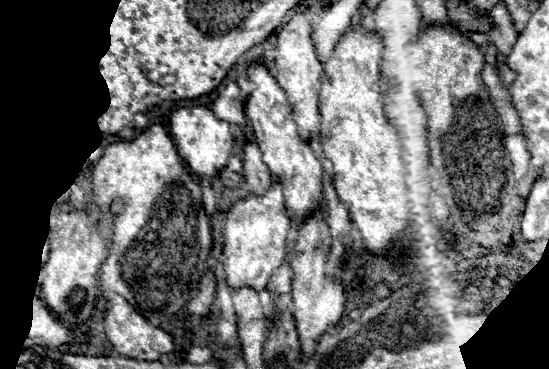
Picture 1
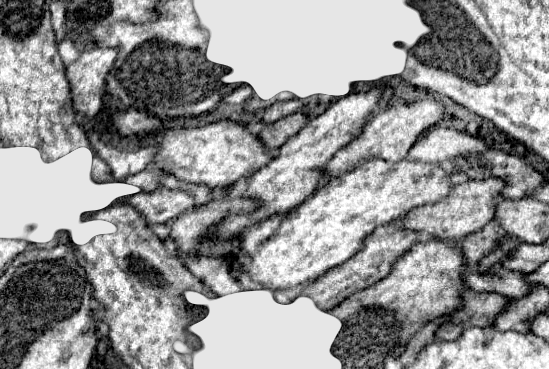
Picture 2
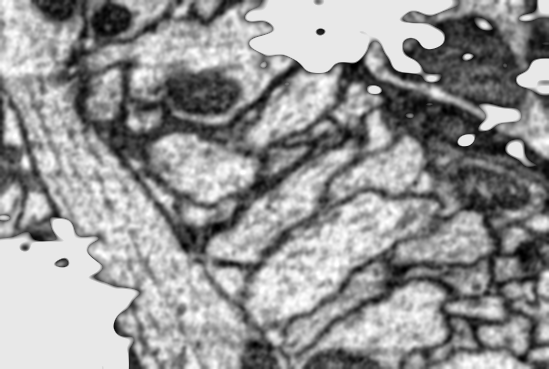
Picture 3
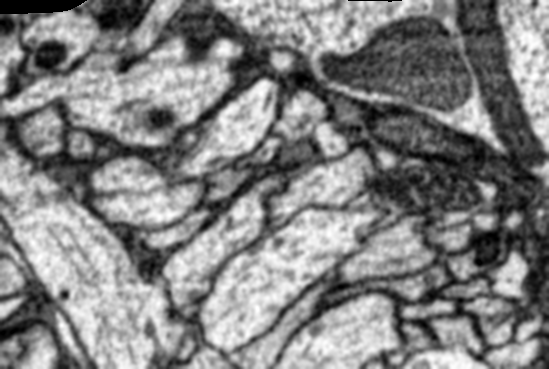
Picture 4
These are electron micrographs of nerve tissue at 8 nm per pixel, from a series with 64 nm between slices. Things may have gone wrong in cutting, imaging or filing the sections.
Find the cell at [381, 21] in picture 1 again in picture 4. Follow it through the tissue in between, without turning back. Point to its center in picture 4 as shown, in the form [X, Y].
[397, 251]

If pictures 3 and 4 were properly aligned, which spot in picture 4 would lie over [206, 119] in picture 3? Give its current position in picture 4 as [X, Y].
[157, 141]

